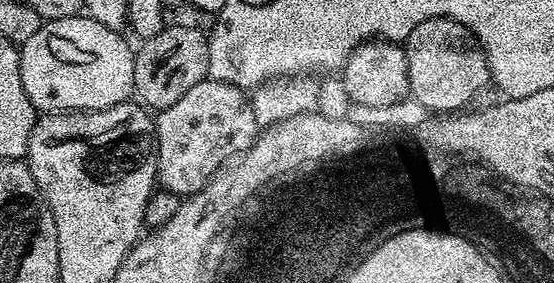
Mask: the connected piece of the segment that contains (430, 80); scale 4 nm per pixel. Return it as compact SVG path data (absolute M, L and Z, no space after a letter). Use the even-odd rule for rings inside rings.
M434 17L430 21L422 21L422 25L414 28L410 33L404 47L408 72L410 73L410 95L426 107L429 113L451 113L459 112L467 108L468 102L483 89L489 86L490 72L488 70L488 59L480 43L472 36L471 31L461 25L459 19L447 19L446 17Z

